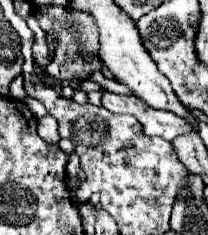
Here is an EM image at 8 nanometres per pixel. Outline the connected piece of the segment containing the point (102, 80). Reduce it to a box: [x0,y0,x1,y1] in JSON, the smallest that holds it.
[90,73,135,96]

